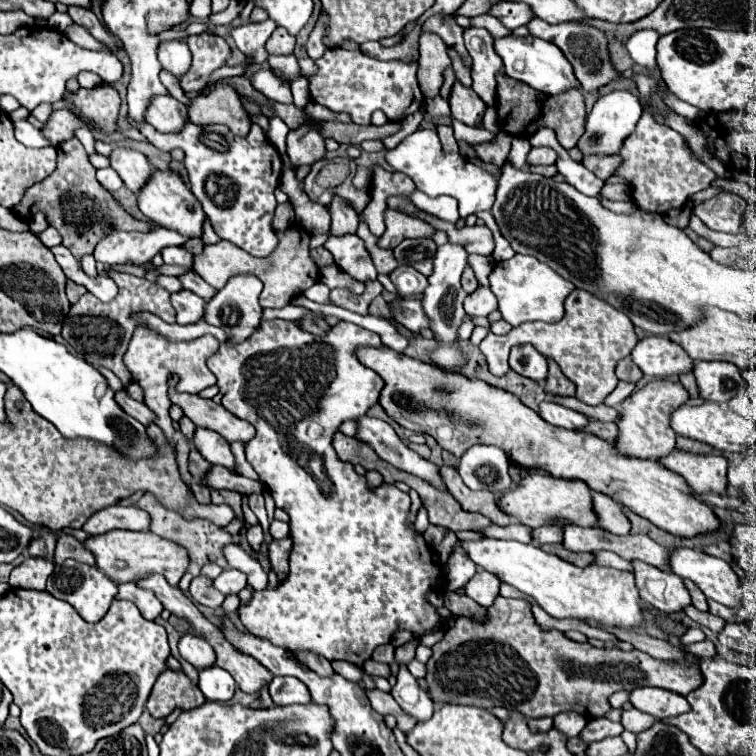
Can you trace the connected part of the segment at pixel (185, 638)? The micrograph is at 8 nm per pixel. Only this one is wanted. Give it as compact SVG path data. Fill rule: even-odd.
M189 632L179 638L179 652L197 670L213 666L213 662L215 662L213 648L203 638L199 638L195 634L189 634Z

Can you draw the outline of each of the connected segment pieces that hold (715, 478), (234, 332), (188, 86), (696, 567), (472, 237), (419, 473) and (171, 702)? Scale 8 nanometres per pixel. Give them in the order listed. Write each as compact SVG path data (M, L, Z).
M673 450L671 456L667 456L667 460L661 460L661 464L681 474L697 494L715 492L721 496L729 496L729 484L727 484L729 460L721 454L699 456Z
M231 276L229 282L225 284L225 288L221 288L211 300L205 302L203 320L207 324L223 328L227 334L227 344L231 344L231 346L241 344L243 340L247 340L247 336L251 336L251 332L261 322L261 306L257 302L261 290L263 290L263 284L255 276Z
M209 32L187 36L187 40L193 64L179 84L185 92L199 92L207 86L209 76L227 64L227 60L231 58L231 48L223 36Z
M681 546L669 552L669 564L681 578L693 580L707 598L713 598L729 608L741 604L743 588L739 584L739 576L725 560Z
M420 210L412 214L429 222L437 230L445 230L449 234L449 242L463 242L463 246L467 248L469 254L483 254L483 256L491 256L495 244L493 244L493 236L491 230L487 226L465 226L465 228L455 228L455 224L443 222L439 218Z
M363 416L357 420L357 424L359 424L357 438L371 444L373 450L383 460L387 460L389 464L393 464L399 470L415 474L417 478L429 482L433 488L447 492L447 486L443 484L443 478L439 474L439 466L433 464L431 460L419 456L415 450L411 450L407 446L407 442L401 440L387 422Z
M165 670L159 674L151 696L147 700L147 710L155 716L169 716L173 708L183 708L191 710L195 706L201 706L205 702L203 694L199 688L191 684L191 680L183 672L173 672Z

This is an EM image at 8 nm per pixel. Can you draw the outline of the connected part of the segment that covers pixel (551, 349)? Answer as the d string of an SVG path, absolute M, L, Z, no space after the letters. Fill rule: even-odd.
M573 290L565 298L565 316L559 322L523 322L505 336L495 336L489 332L481 340L479 350L487 356L491 374L503 376L507 372L507 356L515 344L533 344L539 352L543 352L543 356L553 358L563 374L575 382L575 396L581 402L595 406L601 404L605 396L617 386L619 380L615 376L615 366L621 358L631 354L631 346L637 344L637 336L633 332L631 320L623 312L611 308L607 302L591 296L589 292Z

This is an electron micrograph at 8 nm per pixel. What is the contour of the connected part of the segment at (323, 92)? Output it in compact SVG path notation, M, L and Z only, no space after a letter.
M329 48L323 58L315 60L315 64L319 66L319 72L309 76L311 98L337 114L347 112L355 124L369 126L375 110L383 110L389 120L403 120L405 116L419 112L423 104L423 94L417 82L417 60L383 62L363 54L361 50Z

